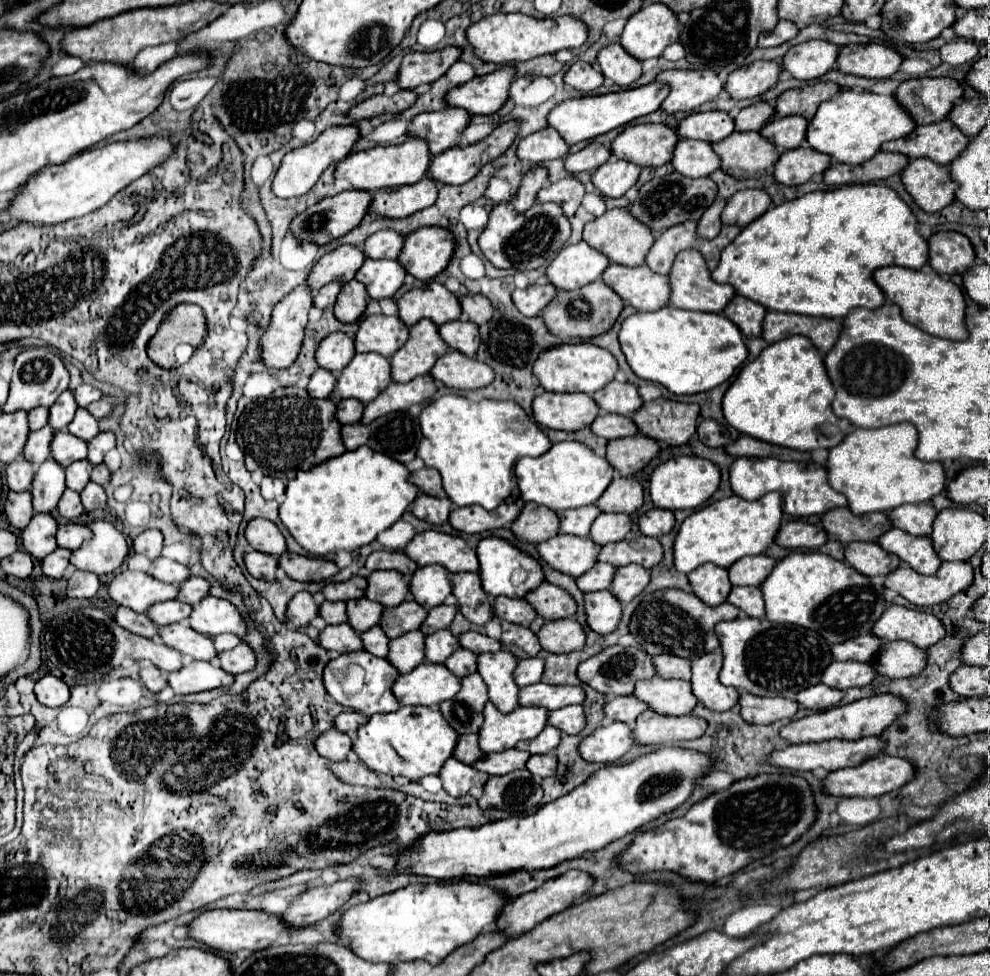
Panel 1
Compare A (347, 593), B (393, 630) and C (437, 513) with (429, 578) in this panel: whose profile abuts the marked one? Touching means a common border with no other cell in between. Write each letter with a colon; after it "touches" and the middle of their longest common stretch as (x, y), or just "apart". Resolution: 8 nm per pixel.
A: apart
B: touches (419, 603)
C: apart

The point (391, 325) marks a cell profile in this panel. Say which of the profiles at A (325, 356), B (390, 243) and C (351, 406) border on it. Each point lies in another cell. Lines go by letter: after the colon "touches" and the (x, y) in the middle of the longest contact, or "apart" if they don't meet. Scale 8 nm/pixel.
A: touches (353, 345)
B: apart
C: apart

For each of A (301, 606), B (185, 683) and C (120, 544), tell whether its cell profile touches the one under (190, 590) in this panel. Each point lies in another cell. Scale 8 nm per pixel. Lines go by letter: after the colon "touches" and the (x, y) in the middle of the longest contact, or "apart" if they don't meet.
A: apart
B: apart
C: apart

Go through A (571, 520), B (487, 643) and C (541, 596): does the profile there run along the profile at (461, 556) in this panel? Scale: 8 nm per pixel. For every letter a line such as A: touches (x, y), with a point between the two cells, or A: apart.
A: apart
B: apart
C: apart

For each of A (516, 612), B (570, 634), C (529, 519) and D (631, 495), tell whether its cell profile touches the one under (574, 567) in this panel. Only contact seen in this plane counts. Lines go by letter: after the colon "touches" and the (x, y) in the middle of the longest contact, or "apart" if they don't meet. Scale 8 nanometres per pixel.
A: apart
B: apart
C: touches (548, 539)
D: apart

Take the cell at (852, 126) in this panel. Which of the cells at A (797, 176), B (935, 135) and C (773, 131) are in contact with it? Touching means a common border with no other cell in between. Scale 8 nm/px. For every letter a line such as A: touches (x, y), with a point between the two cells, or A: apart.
A: touches (819, 151)
B: touches (897, 138)
C: touches (805, 133)

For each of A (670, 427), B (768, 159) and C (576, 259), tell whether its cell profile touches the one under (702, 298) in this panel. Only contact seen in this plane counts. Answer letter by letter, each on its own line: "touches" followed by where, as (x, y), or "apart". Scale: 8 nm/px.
A: apart
B: apart
C: apart

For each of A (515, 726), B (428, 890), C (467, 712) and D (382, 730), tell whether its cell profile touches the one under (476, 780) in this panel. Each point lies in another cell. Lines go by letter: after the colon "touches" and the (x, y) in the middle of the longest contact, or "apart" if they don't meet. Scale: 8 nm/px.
A: apart
B: apart
C: apart
D: touches (445, 762)

